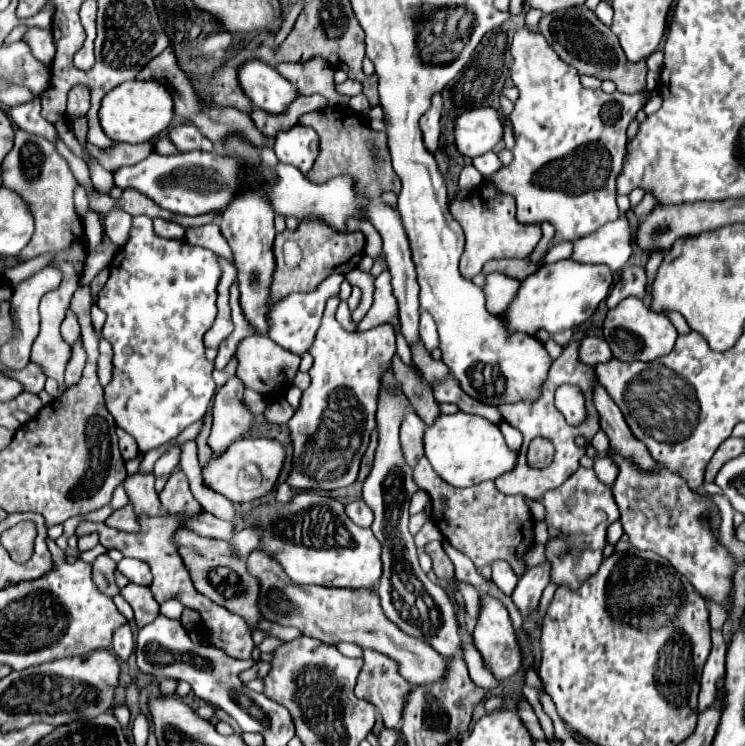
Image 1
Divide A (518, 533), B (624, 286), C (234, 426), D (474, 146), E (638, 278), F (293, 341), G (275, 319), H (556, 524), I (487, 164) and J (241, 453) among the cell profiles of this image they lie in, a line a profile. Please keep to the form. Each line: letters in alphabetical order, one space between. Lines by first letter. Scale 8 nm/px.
A
B E
C
D
F G
H
I
J

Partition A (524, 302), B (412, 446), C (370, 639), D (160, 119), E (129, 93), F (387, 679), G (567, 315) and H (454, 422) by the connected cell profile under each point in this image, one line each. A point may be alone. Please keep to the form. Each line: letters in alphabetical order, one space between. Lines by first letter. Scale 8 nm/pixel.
A G
B
C
D E
F
H

